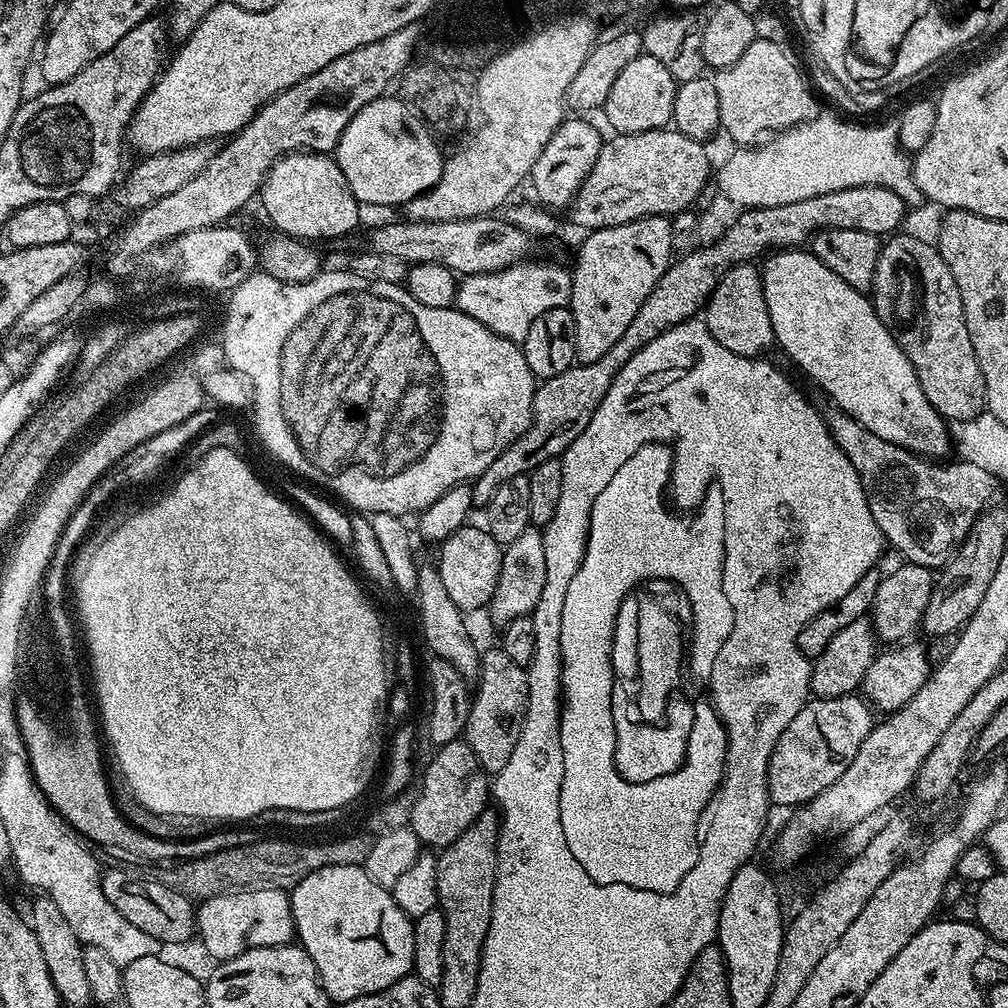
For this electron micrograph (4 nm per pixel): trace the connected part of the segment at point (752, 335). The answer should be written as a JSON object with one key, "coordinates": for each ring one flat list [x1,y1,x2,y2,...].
{"coordinates":[[745,262,734,264,720,277,716,288,708,295,708,302,702,309,704,325,714,334,714,339,726,350,734,350,739,356,759,357,768,347,773,347,774,337,770,326,770,310,766,310,766,294,764,293,764,277,761,269,755,263]]}

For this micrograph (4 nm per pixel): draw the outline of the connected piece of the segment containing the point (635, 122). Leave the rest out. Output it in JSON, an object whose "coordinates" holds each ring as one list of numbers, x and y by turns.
{"coordinates":[[641,54,618,74,616,84,606,94,606,102,602,109,602,115,608,119,608,124,613,133,625,136,626,134,638,134,646,130,658,130,672,124,674,114,674,100,678,81,658,62,658,58,647,54]]}

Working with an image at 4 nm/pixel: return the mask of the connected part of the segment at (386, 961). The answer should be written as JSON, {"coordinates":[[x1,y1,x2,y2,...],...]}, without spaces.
{"coordinates":[[335,864,320,868,295,881,293,888,296,889,291,889,290,899,296,923,295,939,310,954,320,985,333,1005,386,990,413,971,413,917,407,916,398,902,394,902,391,891,371,880,361,865]]}

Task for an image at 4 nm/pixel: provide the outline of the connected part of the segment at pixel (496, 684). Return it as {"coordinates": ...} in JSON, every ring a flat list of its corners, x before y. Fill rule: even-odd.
{"coordinates":[[498,646,484,648,480,658,480,674,474,681,474,691,470,699,472,705,468,711,468,721,462,736,488,774,495,774,510,762,514,746,518,746,520,731,524,725,524,715,528,709,528,674,525,668,518,666]]}

